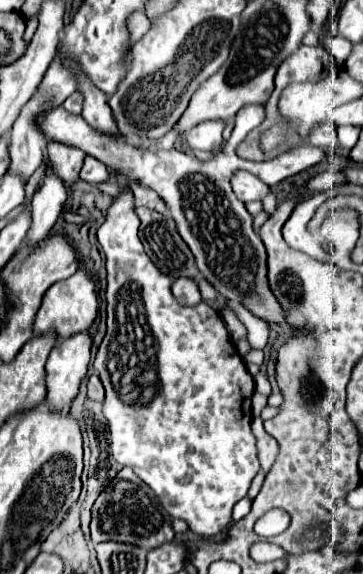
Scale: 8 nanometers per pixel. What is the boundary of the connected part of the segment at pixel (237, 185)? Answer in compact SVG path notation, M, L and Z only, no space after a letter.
M237 170L231 178L231 186L233 186L233 192L237 194L237 198L241 202L251 202L251 200L261 200L267 192L269 192L269 186L263 184L259 178L255 178L253 174L247 174L247 170Z

